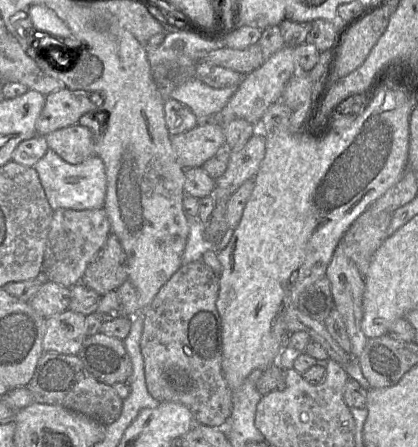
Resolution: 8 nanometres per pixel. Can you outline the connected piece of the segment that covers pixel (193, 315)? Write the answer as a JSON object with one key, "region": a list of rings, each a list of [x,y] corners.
{"region":[[[202,260],[181,266],[144,311],[141,353],[147,390],[154,399],[185,405],[197,424],[224,428],[232,415],[233,393],[222,371],[222,326],[216,308],[219,282],[219,276]]]}

